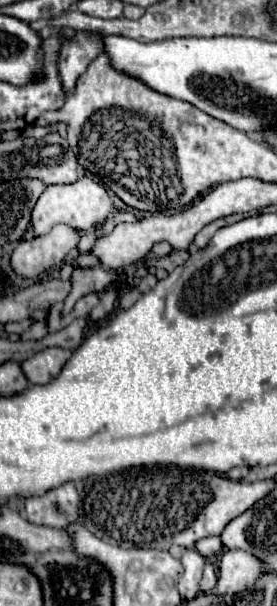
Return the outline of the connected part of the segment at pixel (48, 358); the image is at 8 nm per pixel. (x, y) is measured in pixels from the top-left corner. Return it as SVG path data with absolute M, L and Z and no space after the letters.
M47 347L45 351L39 351L35 357L21 363L21 369L31 385L47 385L53 381L61 367L71 357L71 351L59 349L59 347Z

